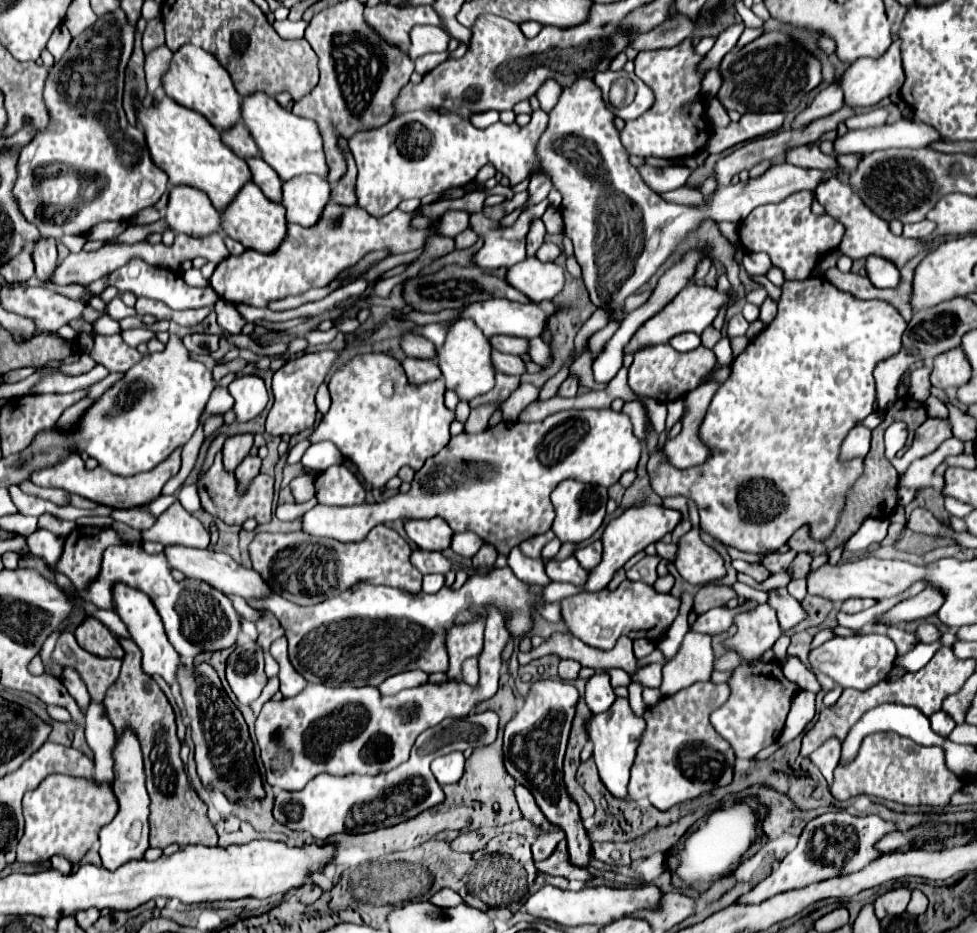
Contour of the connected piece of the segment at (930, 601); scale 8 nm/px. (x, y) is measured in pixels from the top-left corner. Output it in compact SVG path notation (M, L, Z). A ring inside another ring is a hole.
M925 589L919 595L895 605L891 611L885 615L877 617L881 623L909 623L909 621L919 621L925 617L931 617L939 611L939 607L945 603L945 595L941 589Z

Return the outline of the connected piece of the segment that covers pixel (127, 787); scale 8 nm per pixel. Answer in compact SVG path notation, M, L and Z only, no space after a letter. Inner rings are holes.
M123 729L123 733L115 739L115 745L111 749L113 757L113 791L119 799L119 811L115 819L105 825L99 833L101 841L101 861L107 869L117 869L119 865L131 861L131 859L143 859L143 853L149 847L149 795L145 791L145 773L143 773L143 757L141 757L141 747L131 729Z

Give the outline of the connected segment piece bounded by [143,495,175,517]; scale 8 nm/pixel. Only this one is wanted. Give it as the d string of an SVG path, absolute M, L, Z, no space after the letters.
M159 495L155 501L151 501L151 503L143 505L143 507L149 511L151 517L159 517L159 515L161 515L173 501L175 501L173 495Z

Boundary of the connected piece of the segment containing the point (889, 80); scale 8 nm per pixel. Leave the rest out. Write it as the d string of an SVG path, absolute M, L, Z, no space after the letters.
M895 39L883 57L879 57L879 59L857 59L855 63L849 65L849 69L839 79L841 89L845 93L845 103L849 107L871 107L871 105L877 105L881 99L889 97L891 93L899 93L899 89L905 81L899 45L901 45L901 41Z

